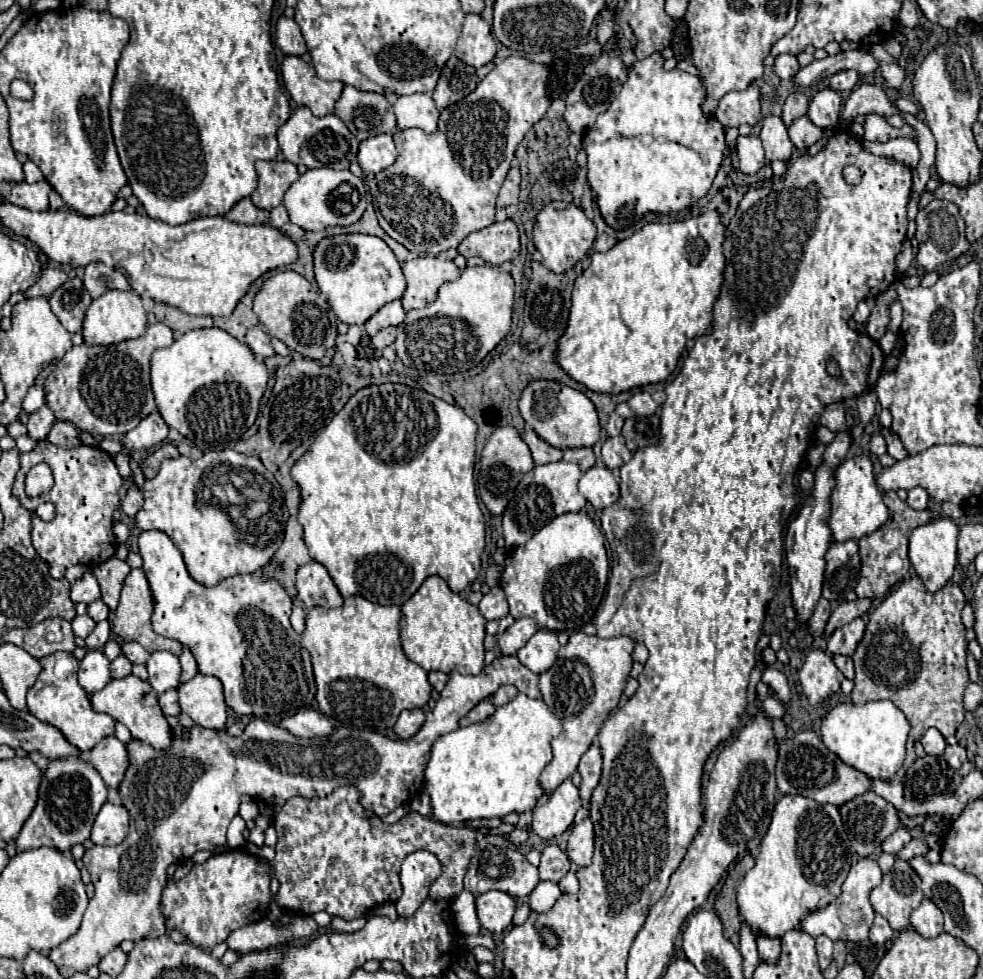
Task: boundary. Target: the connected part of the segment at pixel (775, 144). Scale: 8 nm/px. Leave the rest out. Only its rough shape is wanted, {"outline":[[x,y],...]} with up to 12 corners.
{"outline":[[777,115],[761,121],[767,161],[787,161],[793,153],[787,127]]}

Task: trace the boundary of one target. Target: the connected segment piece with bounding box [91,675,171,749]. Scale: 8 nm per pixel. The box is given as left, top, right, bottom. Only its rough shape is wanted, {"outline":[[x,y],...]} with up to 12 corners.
{"outline":[[135,675],[91,695],[153,749],[171,743],[157,693]]}

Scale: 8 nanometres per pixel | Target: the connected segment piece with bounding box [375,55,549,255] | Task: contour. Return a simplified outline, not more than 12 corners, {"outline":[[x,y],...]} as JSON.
{"outline":[[511,55],[435,133],[395,131],[383,231],[415,255],[495,221],[515,149],[549,107]]}

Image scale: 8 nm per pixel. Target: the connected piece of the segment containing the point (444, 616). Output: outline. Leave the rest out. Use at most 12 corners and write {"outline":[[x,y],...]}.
{"outline":[[441,577],[403,603],[401,645],[425,671],[479,675],[485,617]]}

